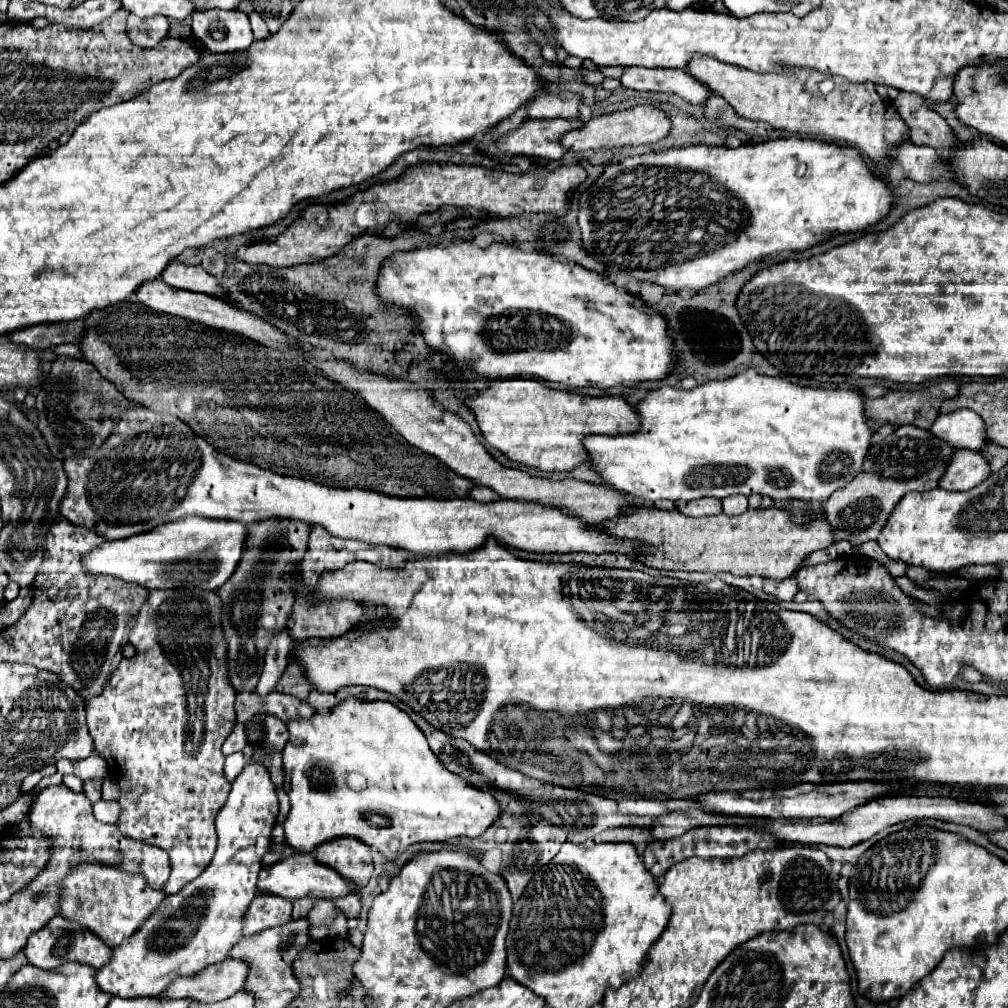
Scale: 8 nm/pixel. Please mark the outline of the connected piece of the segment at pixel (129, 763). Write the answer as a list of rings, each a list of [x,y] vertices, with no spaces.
[[[152,591],[130,633],[136,657],[124,659],[104,687],[104,693],[86,705],[86,723],[94,741],[94,751],[106,759],[112,779],[120,785],[120,817],[114,825],[128,839],[152,843],[168,851],[172,867],[164,885],[164,893],[168,895],[178,893],[212,861],[216,851],[214,819],[230,793],[220,747],[236,725],[236,689],[228,677],[228,649],[220,621],[220,607],[222,601],[216,591]]]

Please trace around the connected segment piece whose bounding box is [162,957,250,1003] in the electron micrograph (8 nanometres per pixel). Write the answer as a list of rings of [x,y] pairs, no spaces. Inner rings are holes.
[[[226,957],[220,963],[208,965],[196,975],[176,979],[162,997],[188,997],[204,1003],[216,1003],[244,989],[250,965],[244,959]]]

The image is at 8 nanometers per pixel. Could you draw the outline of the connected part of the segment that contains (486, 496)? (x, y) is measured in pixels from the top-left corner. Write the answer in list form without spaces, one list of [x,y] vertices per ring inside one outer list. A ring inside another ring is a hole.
[[[476,487],[476,489],[470,493],[470,499],[478,501],[478,503],[494,503],[494,501],[500,501],[502,497],[500,497],[496,491],[488,489],[488,487]]]

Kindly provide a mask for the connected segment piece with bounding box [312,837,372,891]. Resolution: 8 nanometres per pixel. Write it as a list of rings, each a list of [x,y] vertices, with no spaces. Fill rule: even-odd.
[[[336,837],[332,841],[326,841],[324,845],[318,845],[312,855],[318,861],[324,861],[324,865],[340,869],[344,877],[358,881],[356,887],[360,891],[372,875],[370,849],[372,847],[358,841],[356,837]]]

